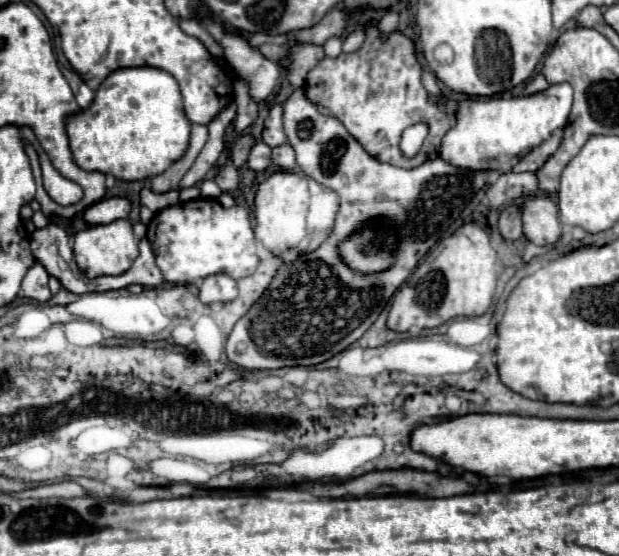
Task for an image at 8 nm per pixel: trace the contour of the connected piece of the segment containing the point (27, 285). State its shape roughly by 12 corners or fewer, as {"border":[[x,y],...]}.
{"border":[[35,263],[21,283],[19,295],[49,301],[45,267]]}

